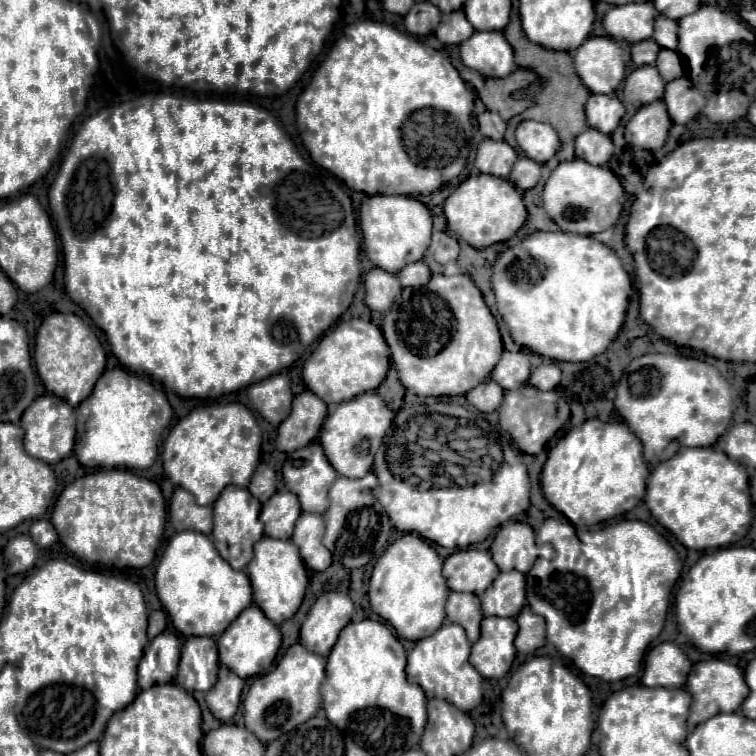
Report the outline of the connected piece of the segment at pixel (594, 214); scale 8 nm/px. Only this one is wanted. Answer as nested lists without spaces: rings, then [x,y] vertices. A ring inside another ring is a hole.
[[[584,160],[560,162],[544,184],[542,202],[548,216],[564,230],[572,234],[596,234],[612,228],[622,212],[624,188],[620,180],[602,166],[592,166]]]

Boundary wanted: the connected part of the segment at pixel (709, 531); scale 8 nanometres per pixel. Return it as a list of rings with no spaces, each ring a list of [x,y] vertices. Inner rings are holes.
[[[682,448],[650,474],[646,498],[652,516],[670,530],[686,548],[722,548],[746,536],[752,520],[748,472],[714,448]]]

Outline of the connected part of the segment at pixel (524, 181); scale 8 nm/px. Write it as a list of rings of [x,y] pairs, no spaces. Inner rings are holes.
[[[520,156],[508,176],[508,180],[512,184],[516,184],[522,192],[524,190],[530,190],[532,186],[536,186],[536,182],[540,180],[540,164],[534,162],[532,158],[526,158],[526,156]]]

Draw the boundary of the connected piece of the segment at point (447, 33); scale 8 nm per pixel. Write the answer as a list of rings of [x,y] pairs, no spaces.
[[[456,10],[450,14],[442,14],[440,26],[436,28],[436,38],[442,44],[460,44],[468,36],[472,36],[472,32],[474,32],[474,28],[472,28],[472,24],[468,24],[464,12]]]

